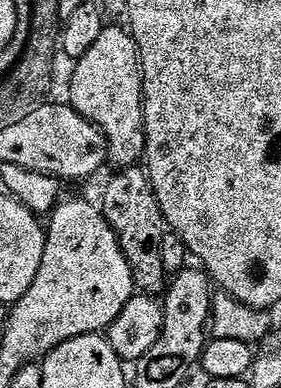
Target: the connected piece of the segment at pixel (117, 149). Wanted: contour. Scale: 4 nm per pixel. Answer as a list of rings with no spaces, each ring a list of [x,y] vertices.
[[[104,25],[101,36],[97,36],[93,43],[93,48],[89,48],[89,52],[85,52],[85,56],[74,63],[69,104],[78,114],[85,116],[102,130],[107,137],[110,161],[116,162],[116,167],[126,168],[136,165],[144,157],[147,137],[143,131],[143,65],[139,62],[139,49],[134,38],[120,26]]]

